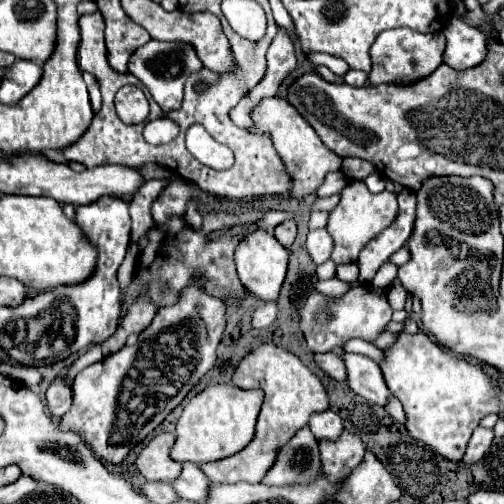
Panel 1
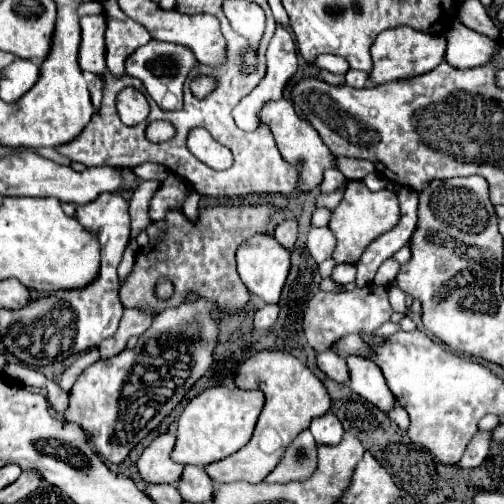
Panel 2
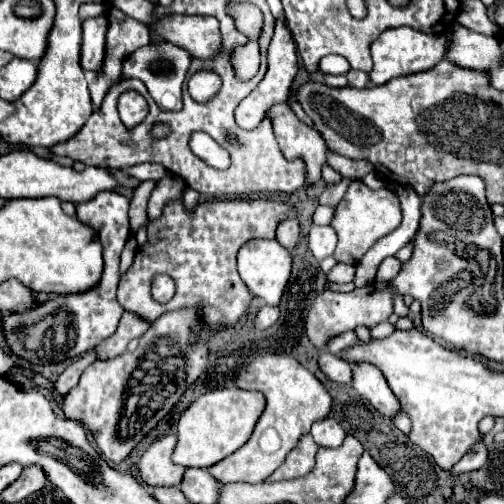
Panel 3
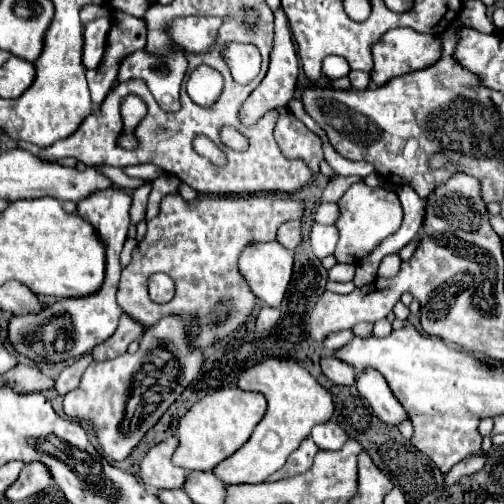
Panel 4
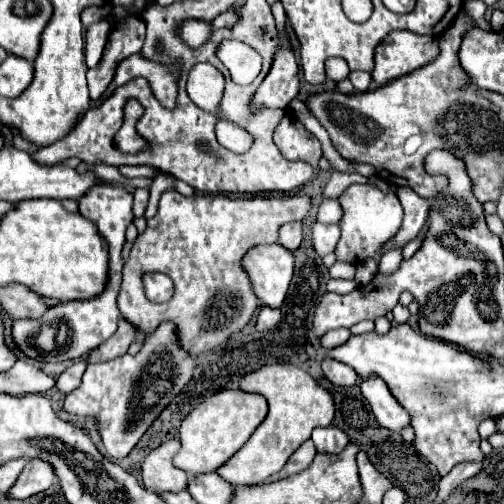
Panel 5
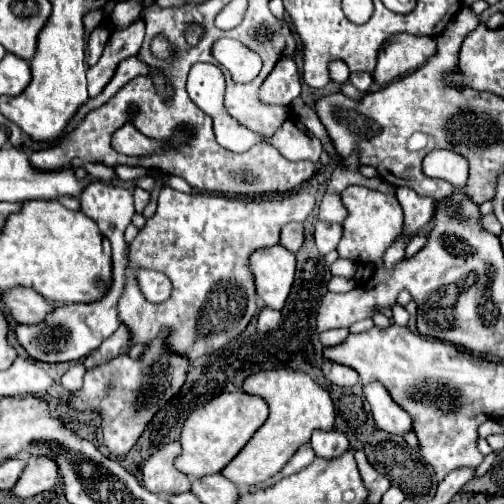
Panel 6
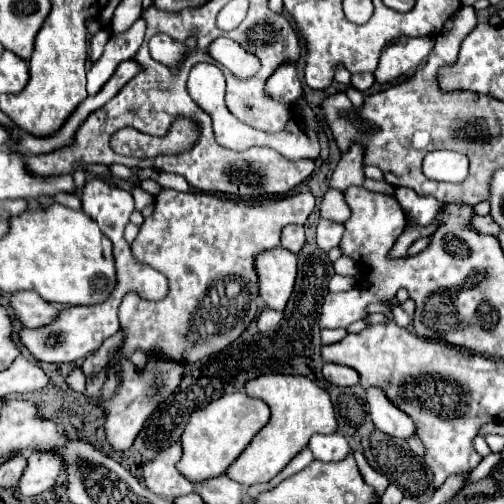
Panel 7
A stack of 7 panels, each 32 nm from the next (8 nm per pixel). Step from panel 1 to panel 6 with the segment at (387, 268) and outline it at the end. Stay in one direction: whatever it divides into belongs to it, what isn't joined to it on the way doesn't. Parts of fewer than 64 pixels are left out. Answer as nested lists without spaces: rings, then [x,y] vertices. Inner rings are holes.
[[[396,240],[388,250],[386,250],[386,254],[384,254],[384,260],[382,260],[382,264],[384,264],[384,268],[394,268],[400,260],[404,260],[404,246],[406,246],[406,242],[404,240]]]

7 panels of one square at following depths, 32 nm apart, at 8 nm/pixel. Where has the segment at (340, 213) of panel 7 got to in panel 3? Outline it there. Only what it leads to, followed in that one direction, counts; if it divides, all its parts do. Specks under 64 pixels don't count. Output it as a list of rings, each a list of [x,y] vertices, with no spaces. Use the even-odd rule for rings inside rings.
[[[318,206],[314,210],[314,218],[312,220],[314,220],[314,224],[324,226],[324,224],[330,224],[332,216],[334,216],[334,208],[330,208],[330,206]]]

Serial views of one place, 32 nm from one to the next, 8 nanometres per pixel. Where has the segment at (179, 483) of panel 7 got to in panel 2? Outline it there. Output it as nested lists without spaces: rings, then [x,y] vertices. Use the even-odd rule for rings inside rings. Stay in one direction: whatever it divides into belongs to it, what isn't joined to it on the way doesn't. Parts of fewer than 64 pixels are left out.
[[[158,434],[150,446],[144,448],[144,452],[140,454],[136,466],[140,476],[146,482],[154,482],[154,484],[174,484],[184,466],[172,462],[170,452],[174,448],[176,436],[174,434]]]

